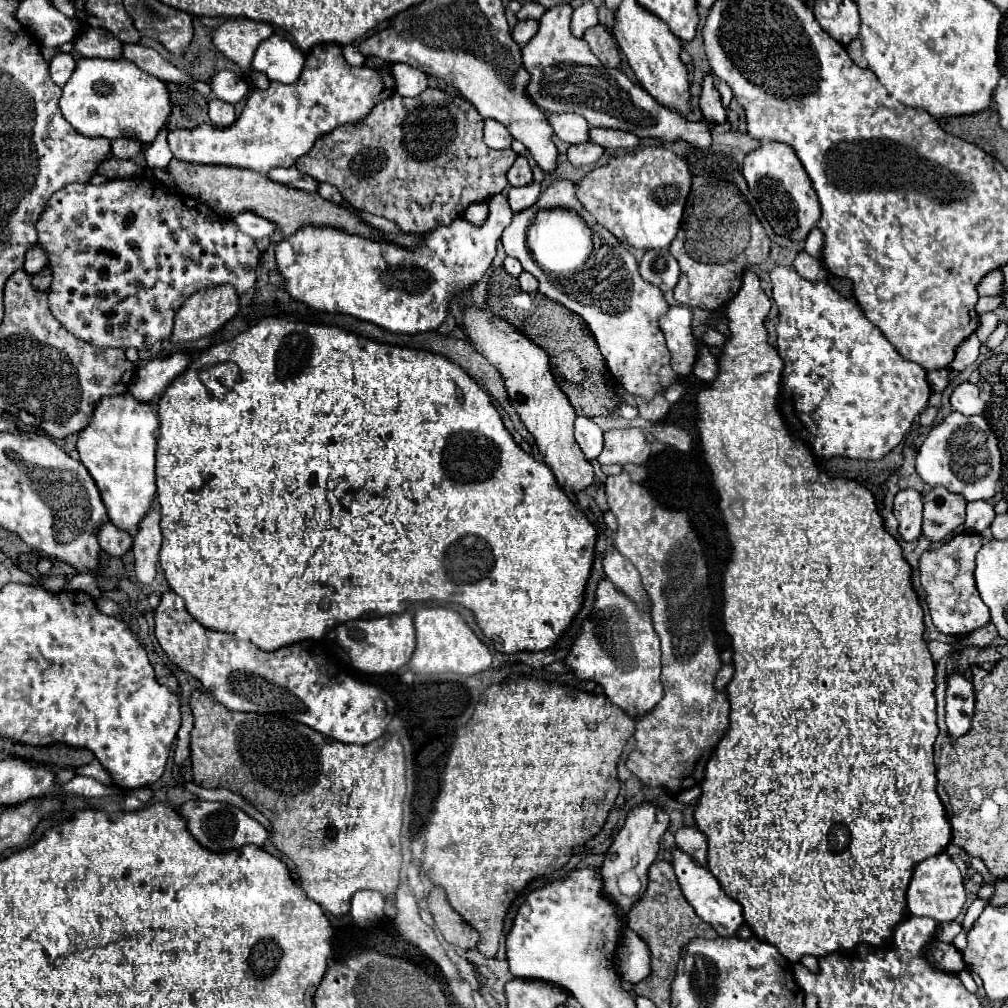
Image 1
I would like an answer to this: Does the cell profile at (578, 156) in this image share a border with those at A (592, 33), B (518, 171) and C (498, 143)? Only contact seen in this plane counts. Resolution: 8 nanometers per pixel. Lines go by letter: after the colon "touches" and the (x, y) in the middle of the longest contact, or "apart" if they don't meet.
A: apart
B: apart
C: apart

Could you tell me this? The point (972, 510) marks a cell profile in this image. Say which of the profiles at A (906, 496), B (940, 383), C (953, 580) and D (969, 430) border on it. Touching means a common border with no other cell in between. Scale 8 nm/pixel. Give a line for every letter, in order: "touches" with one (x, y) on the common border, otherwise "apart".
A: apart
B: apart
C: touches (973, 531)
D: touches (977, 500)

